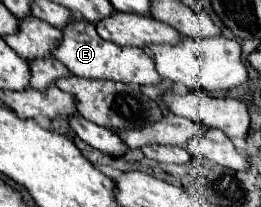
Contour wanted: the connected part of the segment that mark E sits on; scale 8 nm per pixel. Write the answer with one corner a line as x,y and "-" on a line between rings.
73,20
71,24
67,24
63,28
63,40
61,44
53,50
53,56
63,62
71,74
79,76
79,78
89,78
89,80
113,80
113,82
123,82
123,84
161,84
163,78
161,74
155,70
153,58
141,50
141,48
121,48
115,46
107,40
101,40
101,36
97,36
95,26
89,24
87,20

